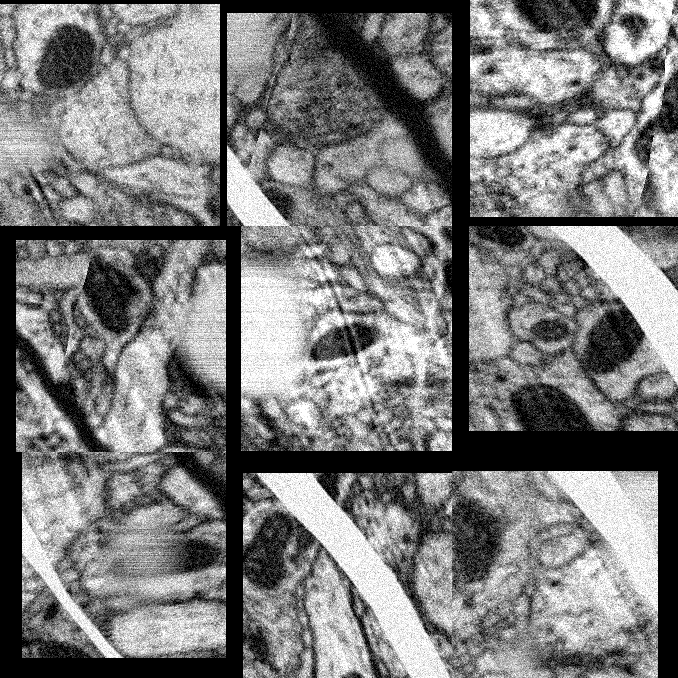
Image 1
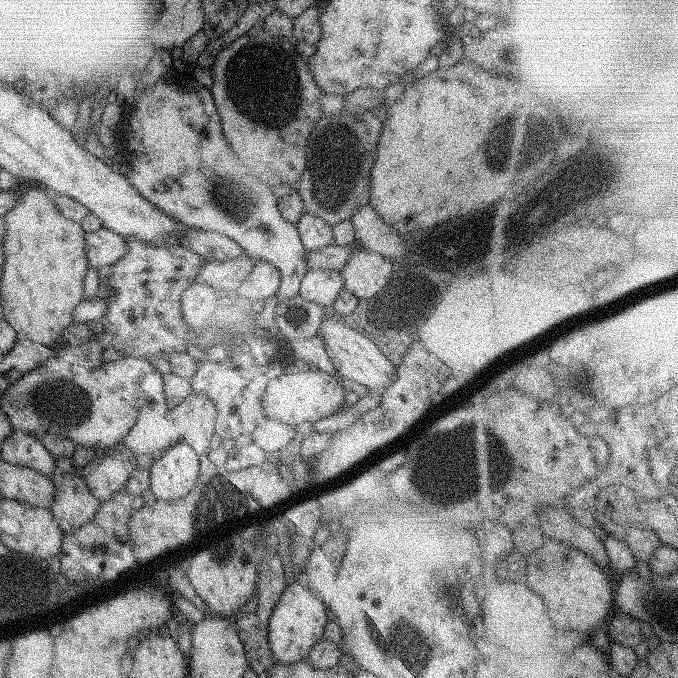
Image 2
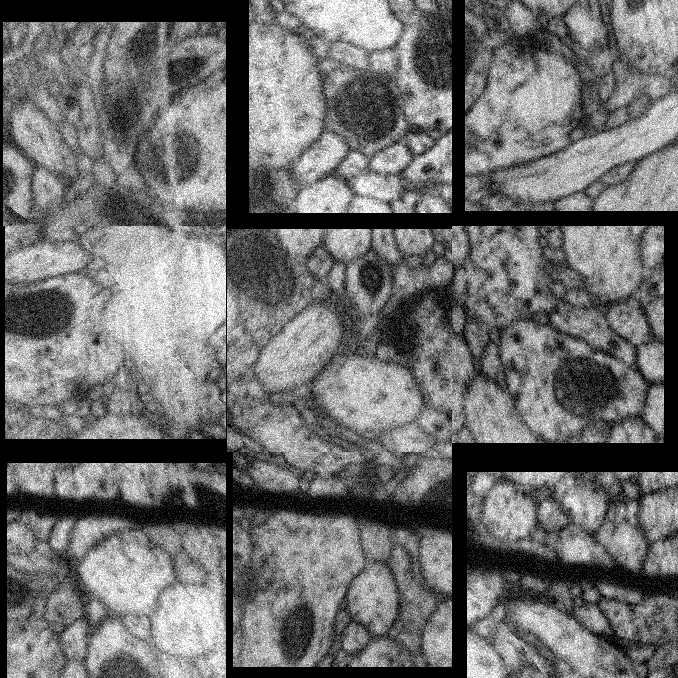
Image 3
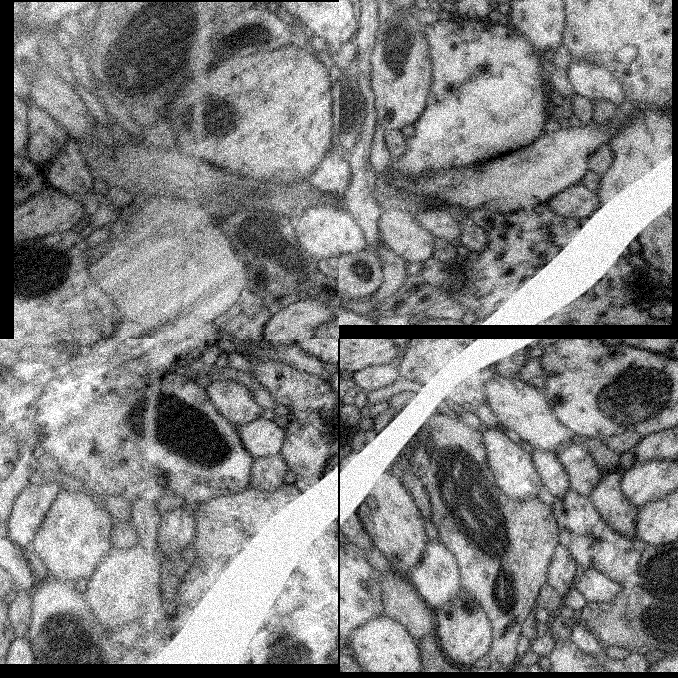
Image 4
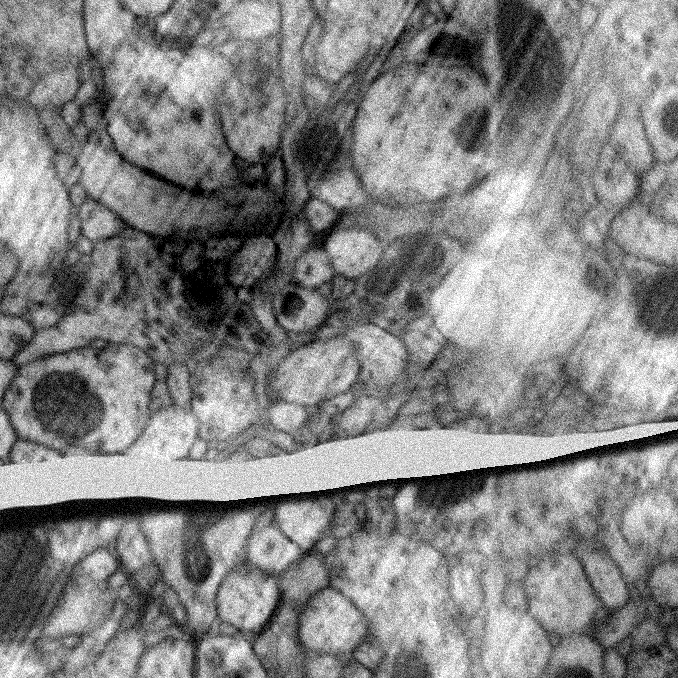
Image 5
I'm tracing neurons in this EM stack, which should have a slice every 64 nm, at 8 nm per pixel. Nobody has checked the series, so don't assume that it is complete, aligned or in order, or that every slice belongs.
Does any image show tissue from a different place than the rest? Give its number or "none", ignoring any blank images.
1

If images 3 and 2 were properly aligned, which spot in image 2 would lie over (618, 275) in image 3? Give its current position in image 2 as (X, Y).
(24, 307)

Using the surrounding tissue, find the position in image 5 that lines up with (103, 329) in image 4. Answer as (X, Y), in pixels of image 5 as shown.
(579, 372)

